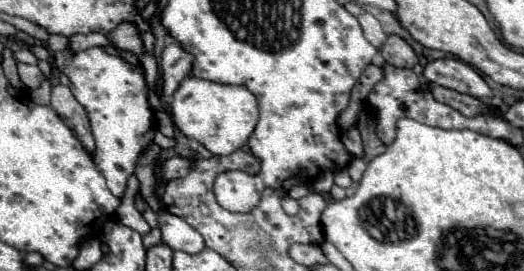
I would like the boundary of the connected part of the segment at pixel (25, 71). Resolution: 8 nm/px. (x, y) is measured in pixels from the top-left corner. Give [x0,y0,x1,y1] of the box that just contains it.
[17,63,43,87]

